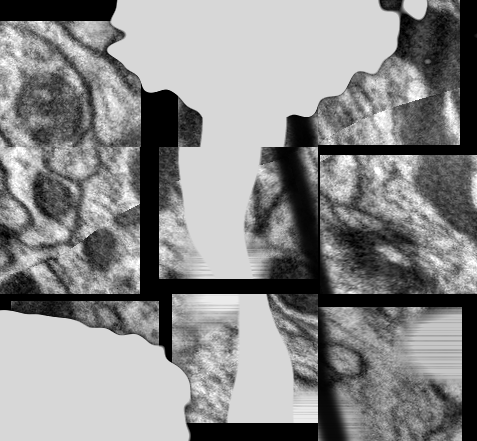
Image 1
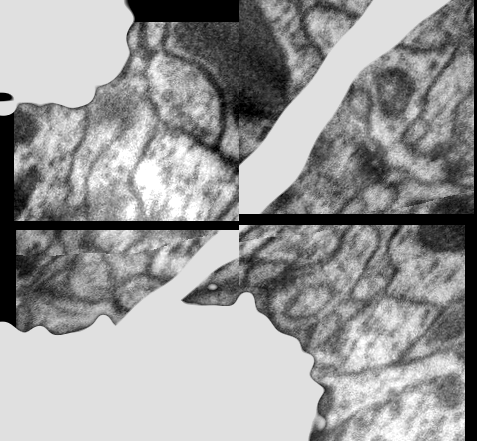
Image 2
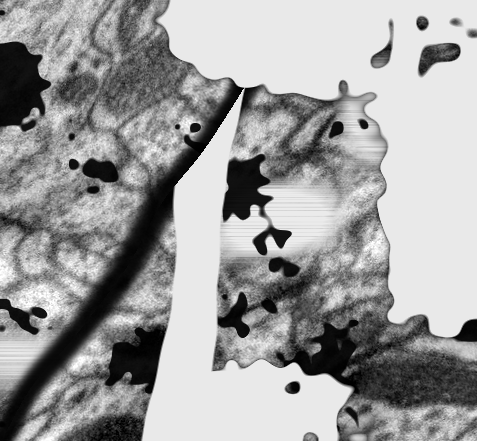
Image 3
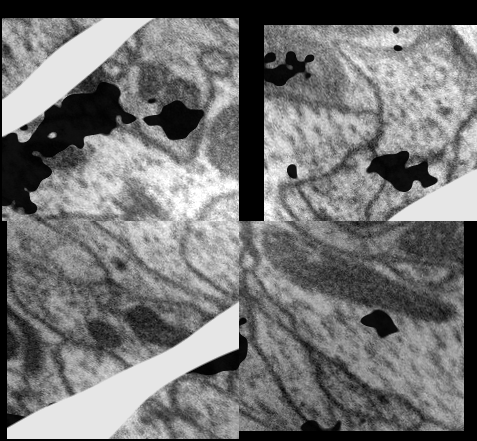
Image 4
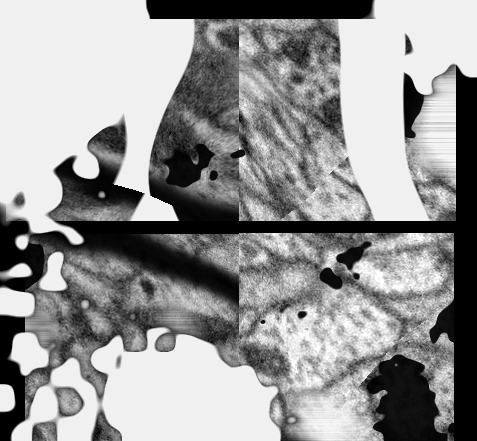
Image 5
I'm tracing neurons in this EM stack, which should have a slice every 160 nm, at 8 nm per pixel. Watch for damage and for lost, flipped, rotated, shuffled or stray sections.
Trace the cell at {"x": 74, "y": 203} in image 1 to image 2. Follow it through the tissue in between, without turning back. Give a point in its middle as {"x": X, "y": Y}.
{"x": 396, "y": 77}

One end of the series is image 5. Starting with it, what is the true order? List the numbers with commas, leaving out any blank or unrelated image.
5, 4, 3, 2, 1

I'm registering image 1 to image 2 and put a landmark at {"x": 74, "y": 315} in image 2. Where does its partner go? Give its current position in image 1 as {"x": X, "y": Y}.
{"x": 377, "y": 393}

